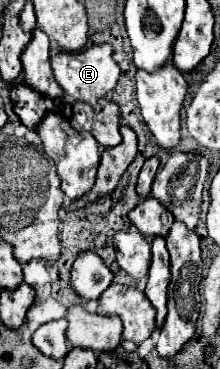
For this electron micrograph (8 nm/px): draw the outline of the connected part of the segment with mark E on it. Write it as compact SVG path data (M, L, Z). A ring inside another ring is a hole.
M103 43L103 45L93 45L93 47L89 47L85 51L79 51L79 53L61 51L61 53L51 57L51 67L53 67L55 79L61 85L61 89L69 95L69 99L89 103L95 111L99 111L99 103L97 101L101 97L105 97L109 91L115 89L115 85L119 81L119 75L121 75L121 69L113 61L111 53L113 53L111 45Z

